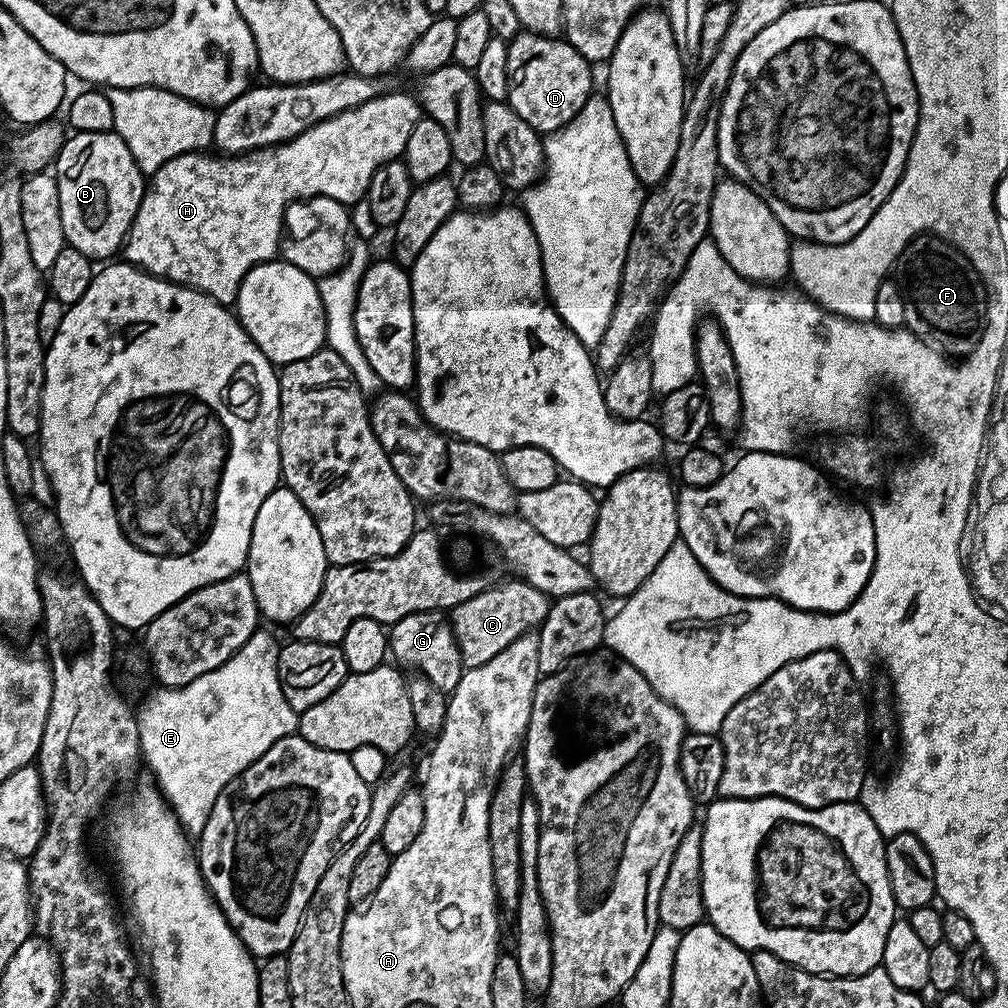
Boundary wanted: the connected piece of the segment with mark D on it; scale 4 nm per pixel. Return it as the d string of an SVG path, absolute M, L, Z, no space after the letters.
M520 31L514 39L507 41L508 99L507 103L530 127L541 134L551 134L565 128L582 110L582 106L593 95L592 72L589 64L574 46L556 36L539 36L537 32Z

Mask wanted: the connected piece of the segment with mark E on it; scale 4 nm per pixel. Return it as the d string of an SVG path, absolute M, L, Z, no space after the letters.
M257 630L241 646L240 651L236 652L226 662L222 662L222 666L210 670L210 674L202 674L202 678L194 678L194 682L187 688L157 687L157 692L150 693L145 698L144 704L136 712L143 763L146 768L148 764L149 770L152 771L153 778L151 777L151 779L154 781L155 787L160 789L161 796L168 801L168 806L172 809L173 815L176 816L180 827L188 833L189 837L199 837L200 832L206 826L206 820L210 818L210 810L214 810L214 802L218 802L218 794L222 794L222 790L229 782L238 778L238 774L242 774L242 770L246 770L246 766L250 766L258 758L262 758L262 754L266 754L266 750L270 750L270 746L274 746L274 742L278 742L283 736L293 735L297 731L298 714L290 706L290 702L286 702L286 698L282 694L282 686L278 682L279 653L280 644L278 640L275 640L270 633L264 632L264 630Z

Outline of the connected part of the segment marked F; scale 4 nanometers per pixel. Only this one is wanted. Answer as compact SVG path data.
M935 234L915 236L896 259L894 279L900 287L902 306L906 306L908 331L922 338L932 348L938 348L941 352L951 354L956 358L963 358L976 349L980 335L984 333L988 293L984 290L979 271L954 245Z

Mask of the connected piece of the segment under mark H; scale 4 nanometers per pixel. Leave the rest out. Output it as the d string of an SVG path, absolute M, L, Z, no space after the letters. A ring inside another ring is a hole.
M388 92L377 94L370 102L362 102L362 106L351 108L349 112L339 112L336 116L331 116L329 120L318 122L310 126L302 134L298 134L287 144L278 144L274 148L261 148L255 152L245 152L243 154L215 154L205 150L203 152L187 152L178 158L170 158L166 166L162 166L158 171L151 173L147 181L144 197L140 203L138 214L128 231L128 238L124 241L122 256L127 263L133 266L139 266L146 272L151 272L153 276L159 276L162 280L170 280L173 284L184 284L188 288L197 288L199 292L205 292L212 300L217 300L219 304L225 306L235 305L236 295L239 293L239 287L242 286L243 279L252 268L259 264L277 259L280 251L280 242L284 235L284 212L290 205L298 200L309 200L312 196L325 196L334 198L338 203L345 206L353 206L365 199L368 195L370 178L374 178L374 170L386 162L403 157L406 150L406 141L409 140L414 126L422 119L422 109L419 99L408 92Z

